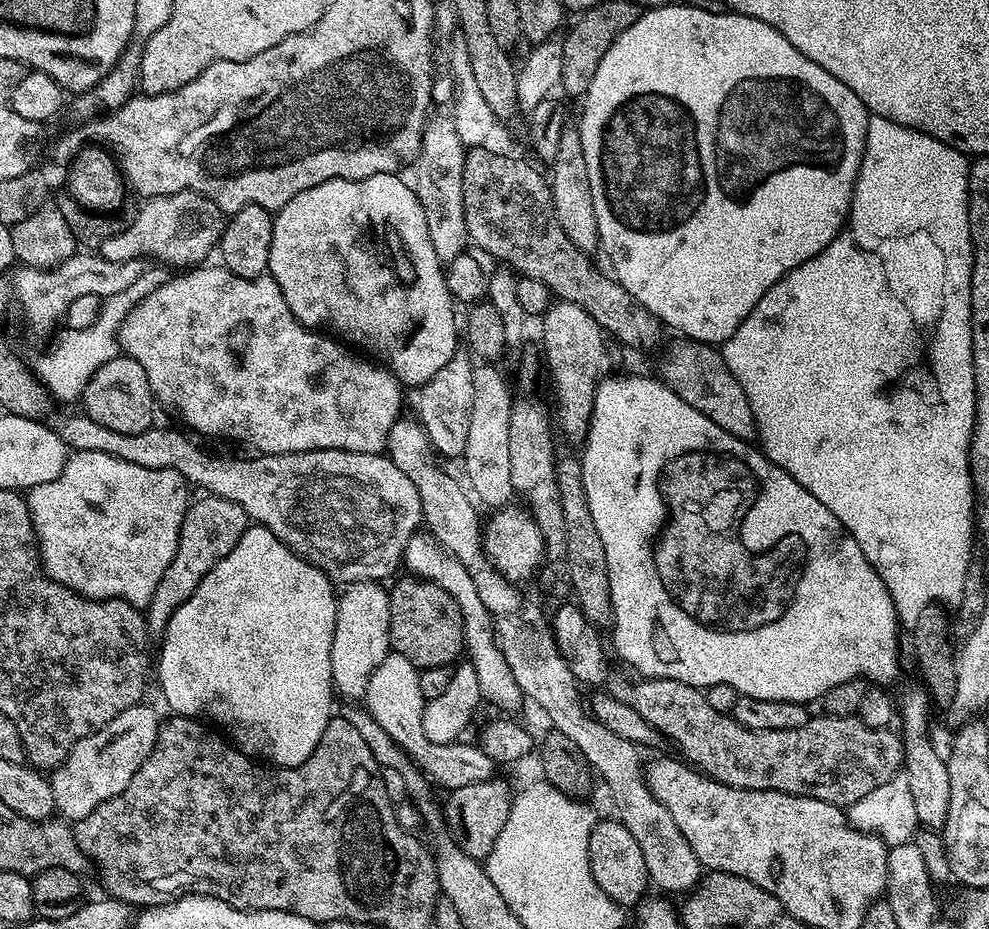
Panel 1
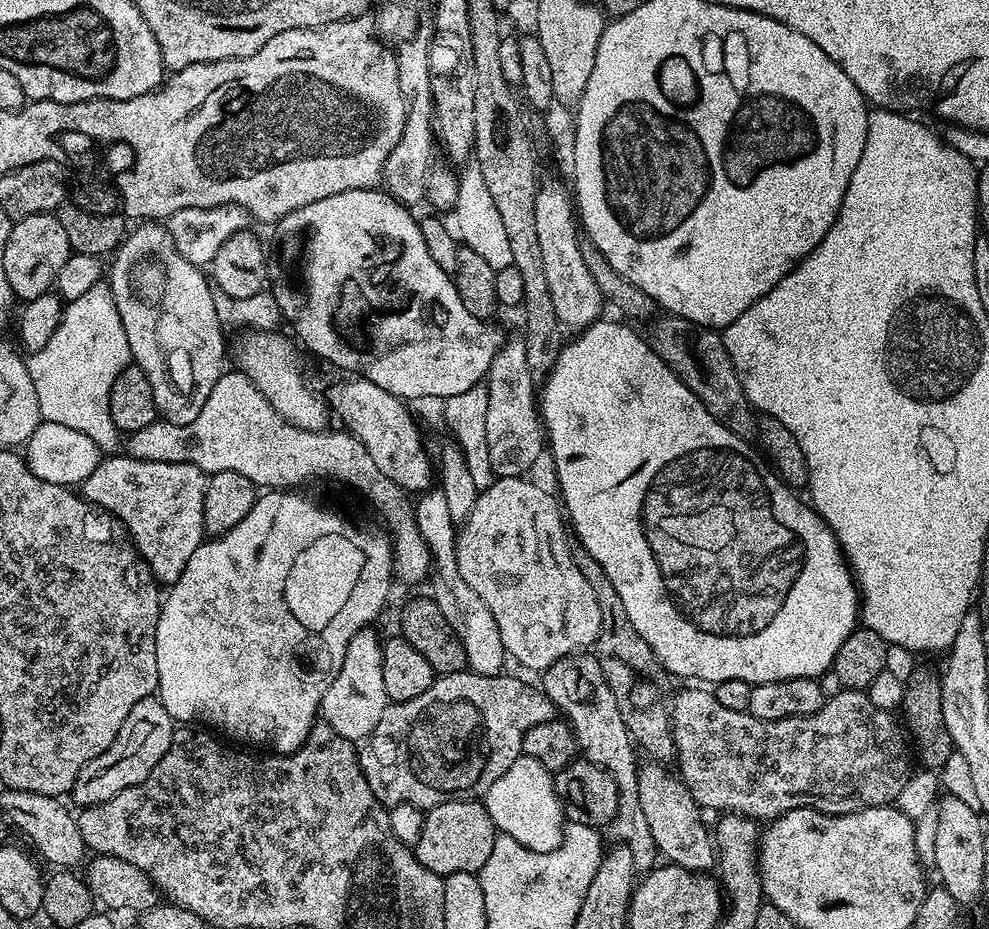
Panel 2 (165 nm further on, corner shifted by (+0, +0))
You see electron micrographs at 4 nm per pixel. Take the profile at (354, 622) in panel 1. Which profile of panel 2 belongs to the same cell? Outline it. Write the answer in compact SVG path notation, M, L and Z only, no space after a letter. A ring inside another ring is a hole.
M366 627L350 638L350 646L346 646L346 658L342 658L342 670L338 670L338 678L334 678L320 704L323 723L334 726L342 738L353 742L367 740L390 703L382 682L384 645L381 637L376 637L372 631L371 627Z

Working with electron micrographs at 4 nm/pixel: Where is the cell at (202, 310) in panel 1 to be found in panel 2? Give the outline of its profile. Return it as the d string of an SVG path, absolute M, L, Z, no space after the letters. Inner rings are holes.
M248 330L236 348L239 371L244 372L256 384L271 406L286 420L302 430L323 432L329 427L330 408L316 392L308 389L296 360L292 357L293 341L287 340L276 330Z

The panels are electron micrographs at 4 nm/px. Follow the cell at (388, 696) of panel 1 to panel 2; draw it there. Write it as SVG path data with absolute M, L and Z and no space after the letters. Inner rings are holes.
M523 754L517 755L514 762L508 764L505 774L498 778L497 782L491 786L487 796L482 800L487 813L490 814L499 833L514 838L527 849L536 853L548 853L561 844L563 840L563 829L566 822L564 815L563 801L556 795L556 785L553 773L548 768L542 766L537 759L530 758Z

